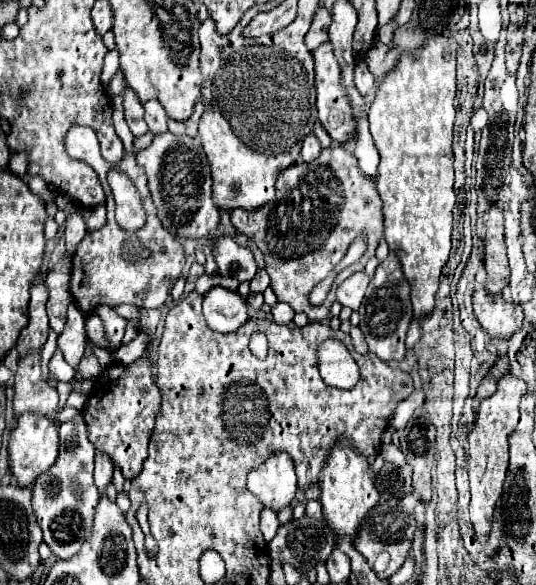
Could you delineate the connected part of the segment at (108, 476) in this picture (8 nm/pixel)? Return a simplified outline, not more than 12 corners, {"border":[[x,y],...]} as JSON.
{"border":[[96,452],[94,480],[100,494],[112,482],[110,456]]}

